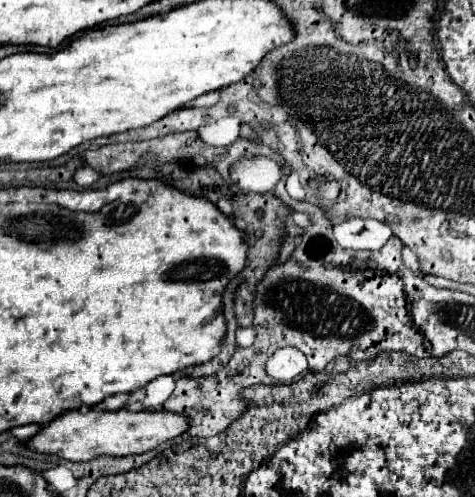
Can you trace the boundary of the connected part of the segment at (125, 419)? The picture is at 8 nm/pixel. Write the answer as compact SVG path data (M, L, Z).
M89 408L65 412L65 416L41 426L41 430L29 438L27 448L33 452L49 452L69 462L89 462L97 456L143 454L185 432L185 424L185 416L173 416L167 412L105 412Z

